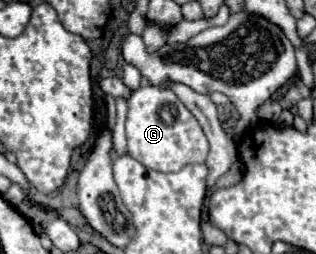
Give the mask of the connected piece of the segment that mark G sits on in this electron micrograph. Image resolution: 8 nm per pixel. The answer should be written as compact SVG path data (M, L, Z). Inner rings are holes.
M142 86L132 92L126 100L126 138L128 154L150 170L158 172L178 172L180 168L196 162L204 162L208 156L208 140L198 124L198 120L188 112L188 108L178 100L170 88Z

